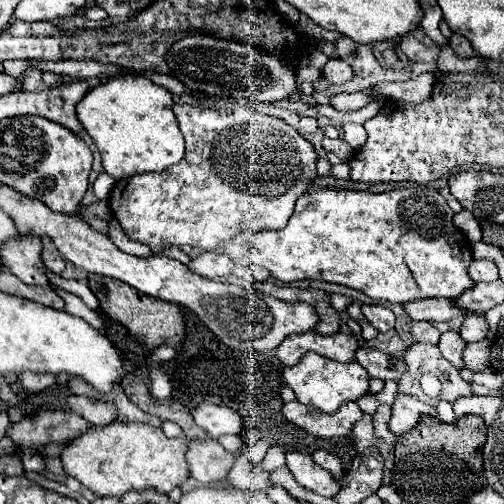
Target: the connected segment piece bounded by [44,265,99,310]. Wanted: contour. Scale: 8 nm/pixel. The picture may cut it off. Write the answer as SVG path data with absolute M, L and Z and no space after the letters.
M45 265L44 272L48 279L57 287L67 290L80 297L91 309L97 310L99 303L92 293L86 281L64 279L60 275L52 273Z

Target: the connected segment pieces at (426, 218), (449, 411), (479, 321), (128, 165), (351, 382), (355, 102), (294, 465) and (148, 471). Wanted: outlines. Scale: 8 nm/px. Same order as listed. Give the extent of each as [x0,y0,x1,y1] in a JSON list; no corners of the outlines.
[[224,187,476,303],[436,401,456,423],[460,313,488,343],[76,75,184,179],[284,351,370,413],[330,91,372,111],[286,451,342,497],[62,421,186,497]]

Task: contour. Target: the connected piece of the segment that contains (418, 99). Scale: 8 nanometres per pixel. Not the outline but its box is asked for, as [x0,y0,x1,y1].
[374,73,436,103]

